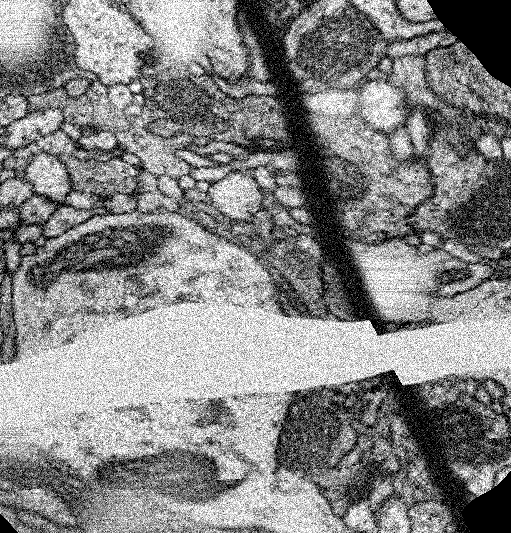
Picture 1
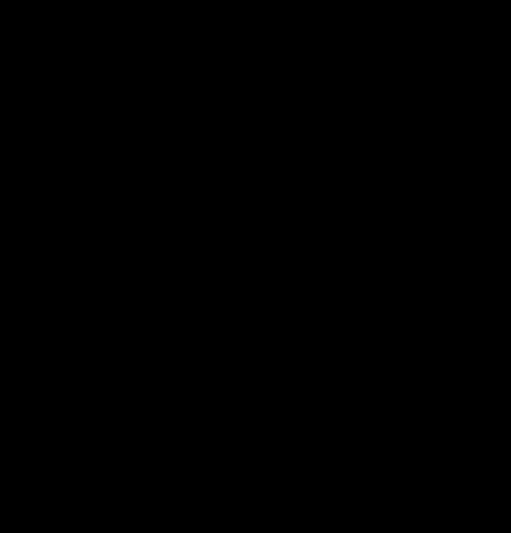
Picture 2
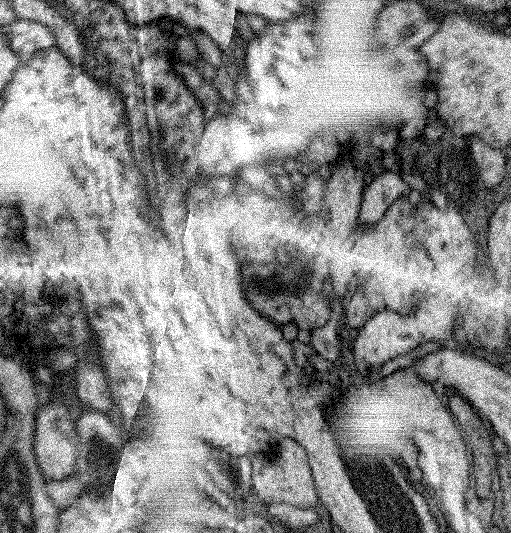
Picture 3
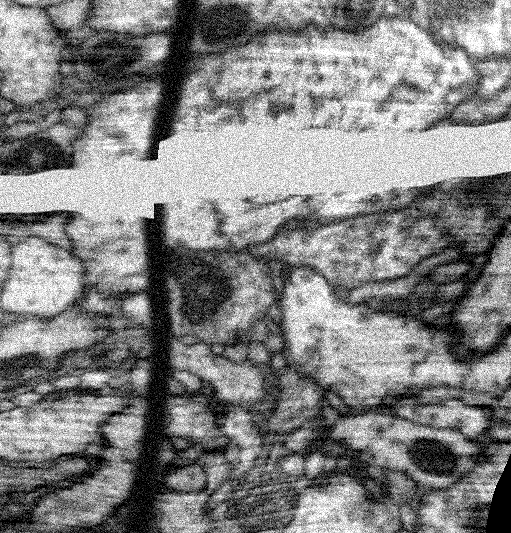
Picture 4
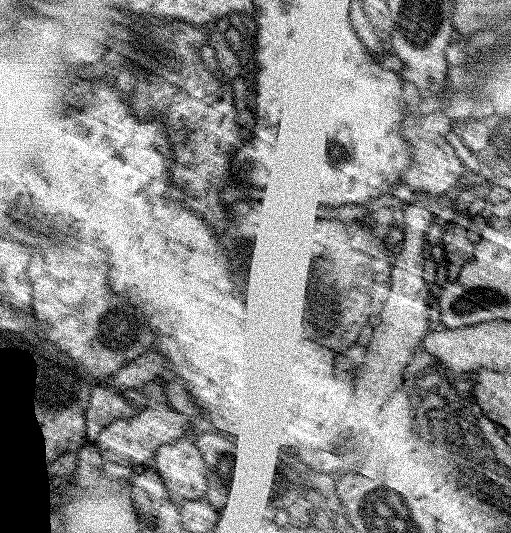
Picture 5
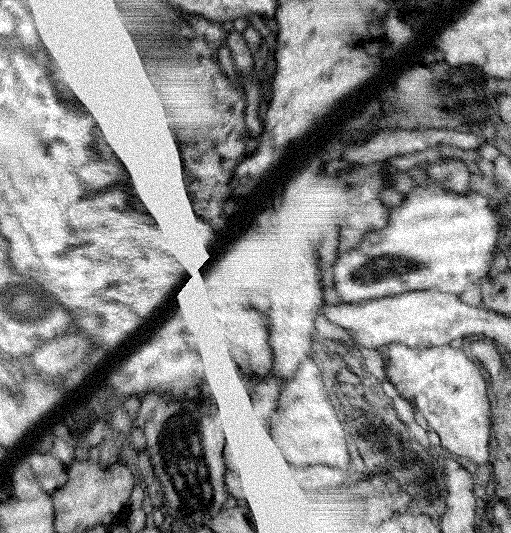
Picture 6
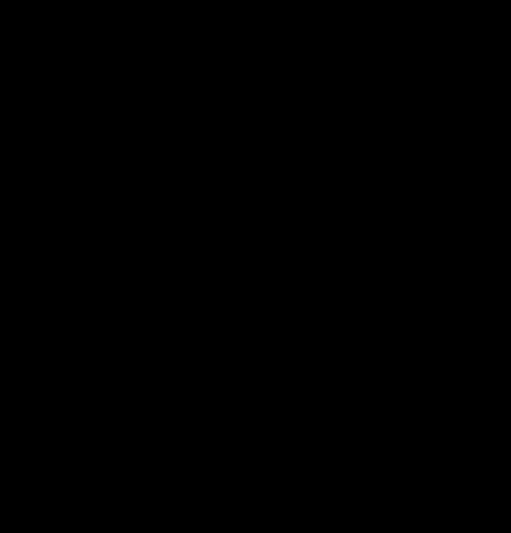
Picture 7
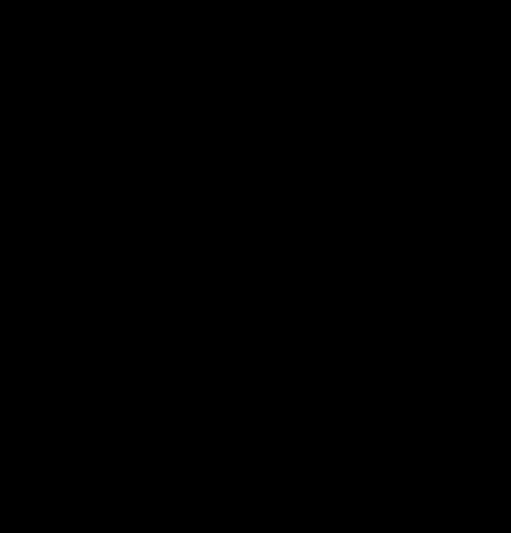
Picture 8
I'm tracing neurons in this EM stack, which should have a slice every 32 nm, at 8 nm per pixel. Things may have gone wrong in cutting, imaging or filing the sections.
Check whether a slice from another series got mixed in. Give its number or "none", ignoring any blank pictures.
1

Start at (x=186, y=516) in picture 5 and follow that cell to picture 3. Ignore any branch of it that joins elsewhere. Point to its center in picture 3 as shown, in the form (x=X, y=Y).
(x=64, y=492)

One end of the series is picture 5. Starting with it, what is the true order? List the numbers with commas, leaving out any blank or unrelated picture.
5, 6, 4, 3

